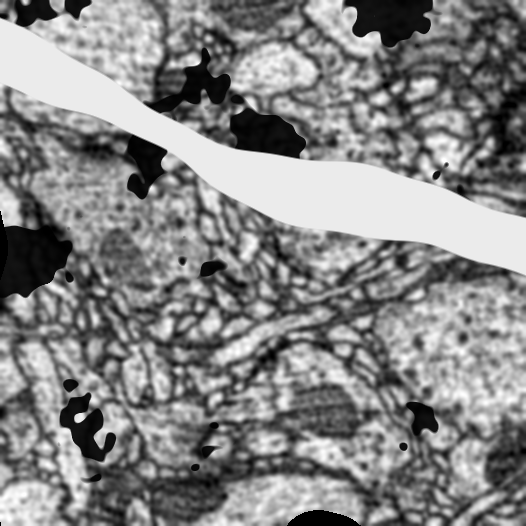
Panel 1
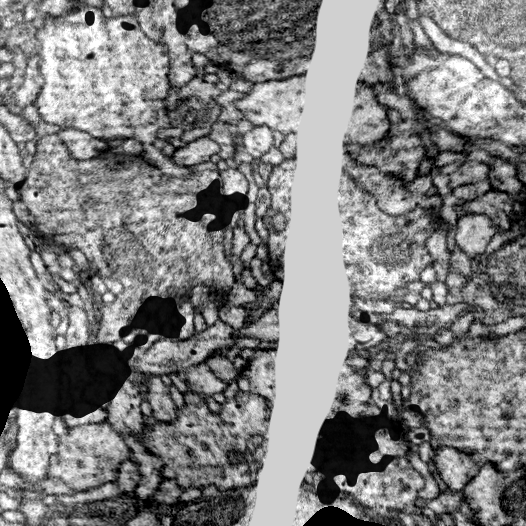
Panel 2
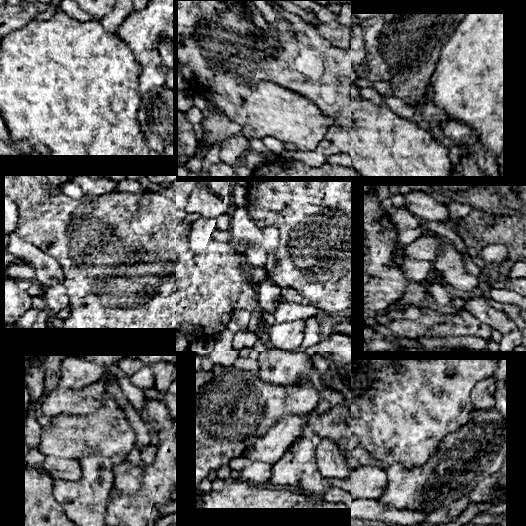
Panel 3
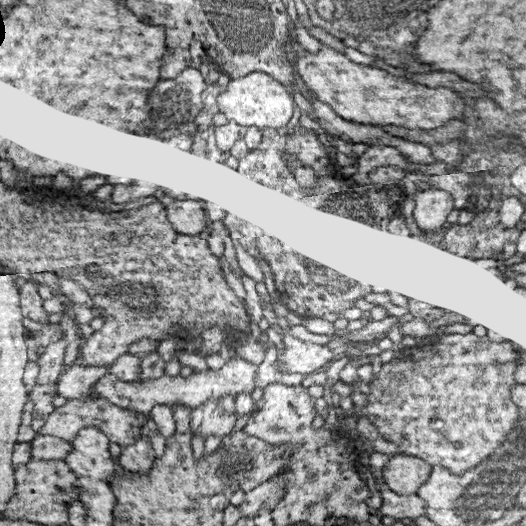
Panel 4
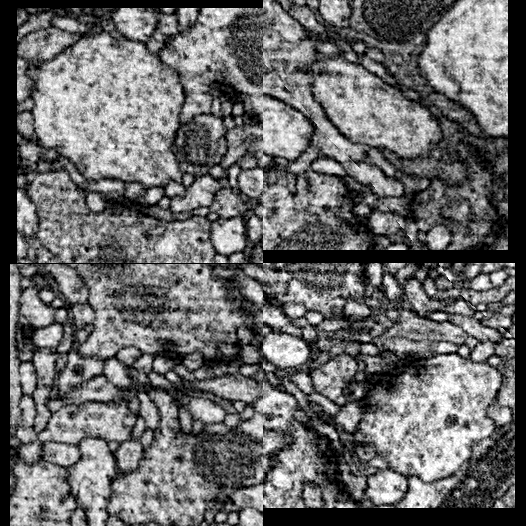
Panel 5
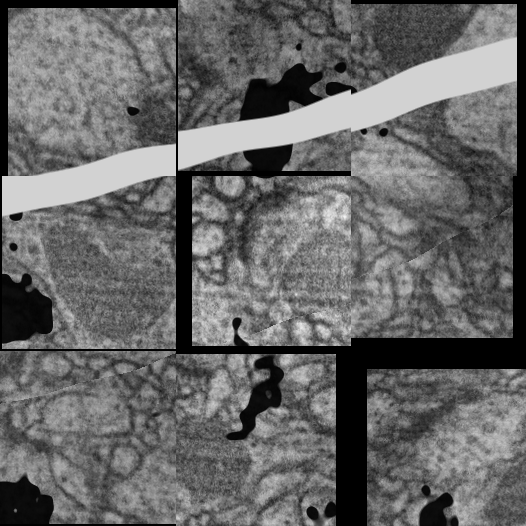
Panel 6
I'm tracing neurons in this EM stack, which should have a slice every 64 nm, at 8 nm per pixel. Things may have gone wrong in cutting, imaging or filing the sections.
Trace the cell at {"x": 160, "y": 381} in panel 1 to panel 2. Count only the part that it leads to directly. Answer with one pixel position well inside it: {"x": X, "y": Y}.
{"x": 161, "y": 402}

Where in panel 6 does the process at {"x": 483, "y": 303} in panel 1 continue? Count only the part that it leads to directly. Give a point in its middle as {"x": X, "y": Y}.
{"x": 459, "y": 446}

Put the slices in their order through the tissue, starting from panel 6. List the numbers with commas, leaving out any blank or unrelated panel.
6, 3, 5, 4, 2, 1

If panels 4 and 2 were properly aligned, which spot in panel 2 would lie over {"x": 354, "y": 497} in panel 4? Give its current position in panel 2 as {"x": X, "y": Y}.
{"x": 409, "y": 485}

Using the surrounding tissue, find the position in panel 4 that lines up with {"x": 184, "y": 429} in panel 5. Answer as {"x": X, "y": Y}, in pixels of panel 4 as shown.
{"x": 202, "y": 439}

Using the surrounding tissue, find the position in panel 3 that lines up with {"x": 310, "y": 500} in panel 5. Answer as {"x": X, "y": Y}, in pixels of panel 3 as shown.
{"x": 328, "y": 468}

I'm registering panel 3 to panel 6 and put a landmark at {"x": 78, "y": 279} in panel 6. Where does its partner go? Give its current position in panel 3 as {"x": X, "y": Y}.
{"x": 93, "y": 257}

